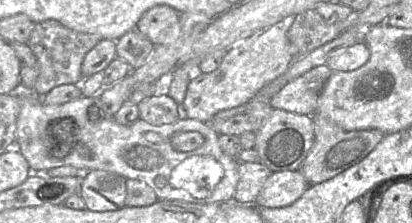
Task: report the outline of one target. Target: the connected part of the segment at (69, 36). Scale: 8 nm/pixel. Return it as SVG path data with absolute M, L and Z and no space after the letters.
M56 20L36 22L27 42L39 66L39 75L32 93L42 97L59 85L81 84L84 79L81 71L84 57L102 39L98 34L72 30Z

